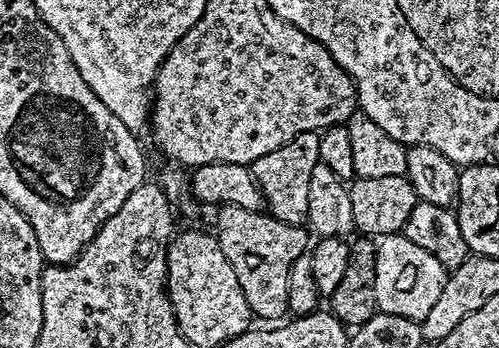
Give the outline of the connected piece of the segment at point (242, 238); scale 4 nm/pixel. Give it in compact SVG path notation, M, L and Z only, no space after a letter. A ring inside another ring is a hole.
M224 205L218 213L219 246L221 251L225 251L225 259L229 259L233 271L237 271L237 283L241 283L241 291L245 291L252 314L258 320L260 317L263 323L275 323L286 318L289 313L289 279L293 263L308 252L308 230L303 225L279 221L266 212L254 213L236 205Z

